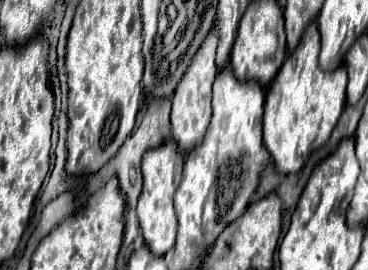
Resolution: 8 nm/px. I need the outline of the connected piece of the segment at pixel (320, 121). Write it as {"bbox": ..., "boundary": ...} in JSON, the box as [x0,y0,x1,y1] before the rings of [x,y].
{"bbox":[264,22,346,174],"boundary":[[[310,22],[298,48],[286,56],[266,92],[264,146],[280,174],[298,172],[312,152],[312,146],[319,148],[326,143],[346,104],[346,68],[340,66],[334,72],[324,72],[318,66],[318,54],[320,34],[316,22]]]}

